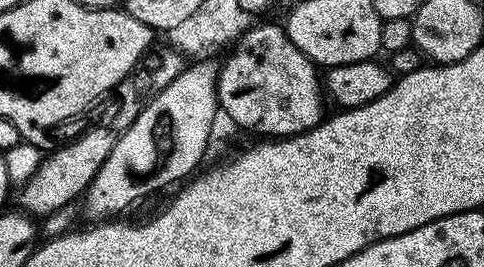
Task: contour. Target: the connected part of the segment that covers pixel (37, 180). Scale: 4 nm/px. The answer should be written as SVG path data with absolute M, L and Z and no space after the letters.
M127 85L121 91L121 93L123 92L122 107L115 112L114 119L110 122L111 127L94 126L91 130L84 131L75 142L60 147L55 154L47 153L43 157L42 163L38 165L38 171L27 182L21 183L19 190L22 191L18 194L18 202L22 205L19 207L25 213L35 219L43 220L50 213L56 212L58 208L63 208L69 202L77 203L85 195L86 190L90 187L90 182L101 168L102 162L108 160L119 132L127 130L136 120L138 113L142 111L144 98L141 98L141 88L129 86Z

